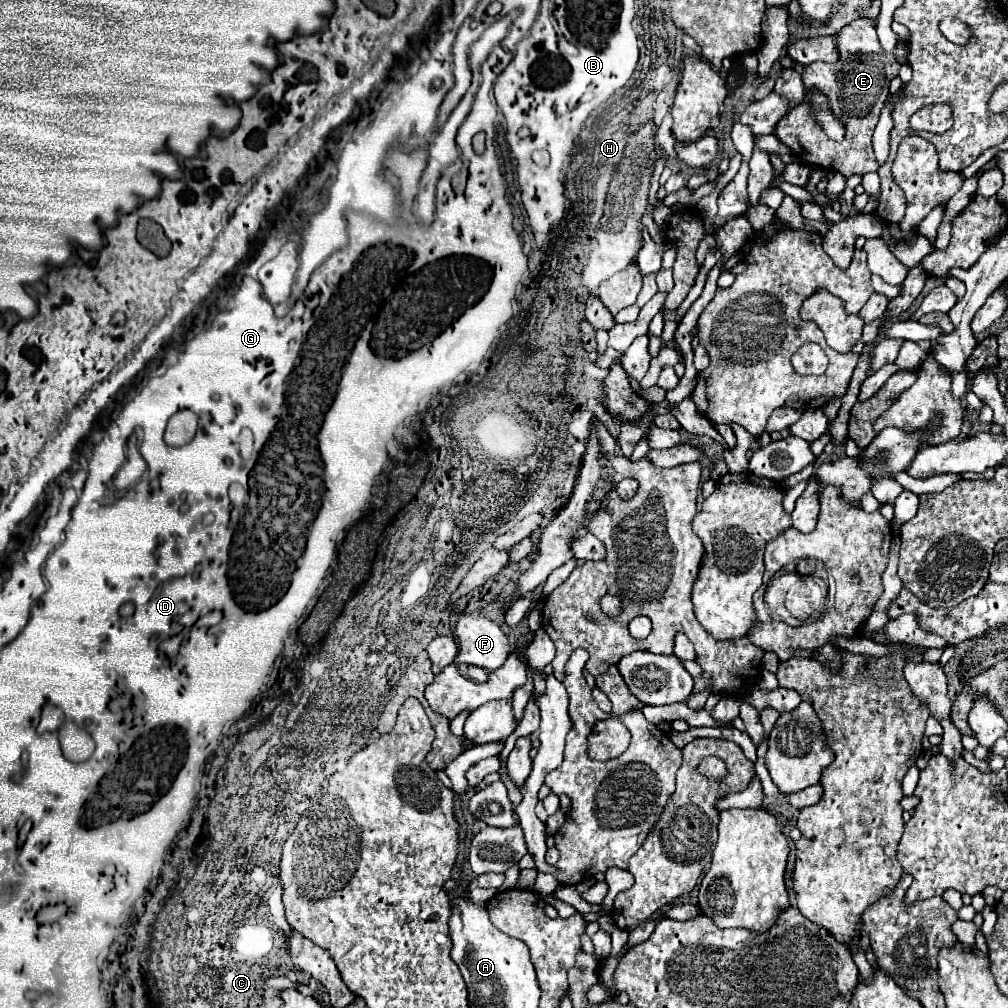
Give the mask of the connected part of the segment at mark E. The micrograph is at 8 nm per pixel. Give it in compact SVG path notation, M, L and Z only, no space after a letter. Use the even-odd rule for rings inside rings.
M858 18L840 30L838 50L840 60L836 64L808 64L802 78L814 80L814 86L822 88L826 96L840 96L840 118L846 126L846 138L840 144L828 140L826 134L818 130L814 118L810 118L806 106L792 108L790 114L780 118L774 132L782 144L786 144L794 154L800 154L798 158L802 162L824 168L828 172L840 172L844 178L850 178L854 174L862 176L866 172L878 170L878 164L872 158L872 132L886 98L886 84L890 84L890 78L898 74L900 64L880 48L876 24L866 18Z

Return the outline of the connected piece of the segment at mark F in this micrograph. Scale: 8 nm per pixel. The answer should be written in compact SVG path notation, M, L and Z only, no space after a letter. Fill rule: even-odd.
M464 614L458 620L454 634L460 638L460 652L456 660L462 664L474 664L492 672L500 668L510 654L508 636L496 622L484 616Z

